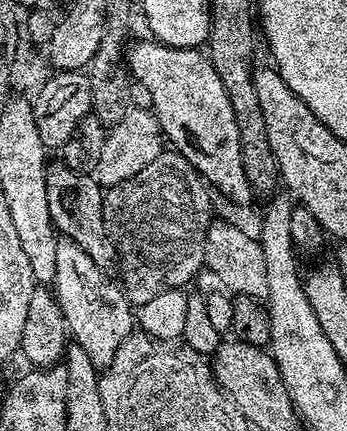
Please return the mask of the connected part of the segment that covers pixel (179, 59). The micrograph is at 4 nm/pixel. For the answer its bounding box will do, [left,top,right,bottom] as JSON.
[125,39,255,201]

